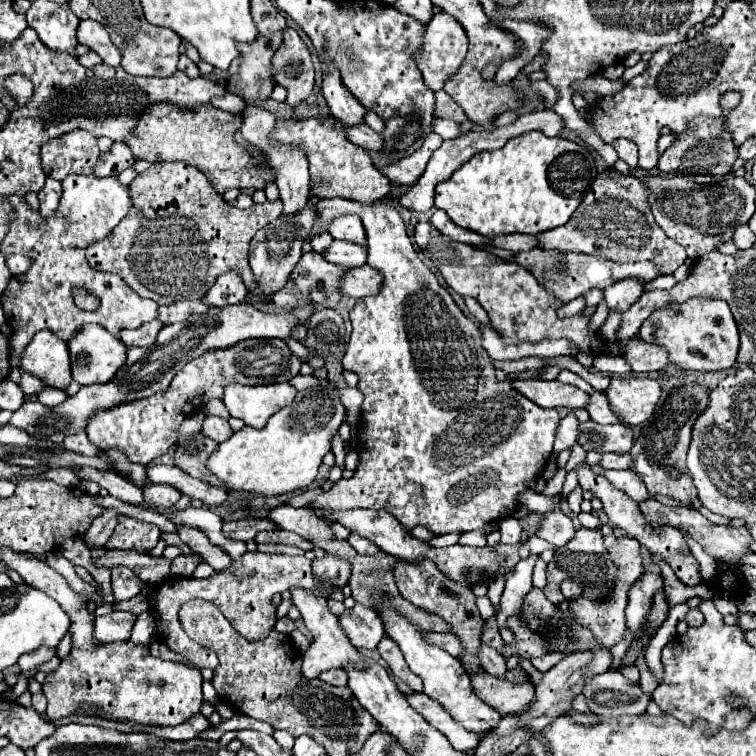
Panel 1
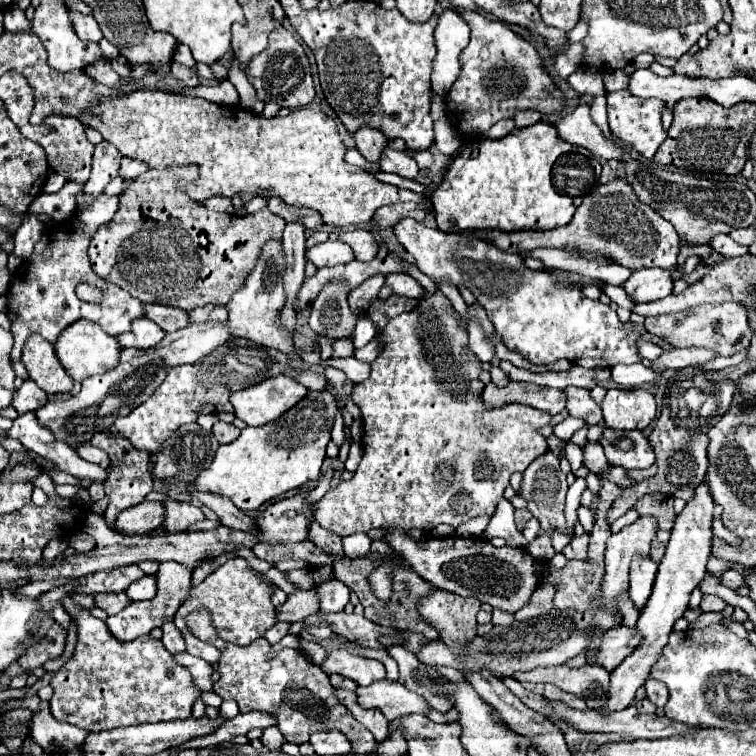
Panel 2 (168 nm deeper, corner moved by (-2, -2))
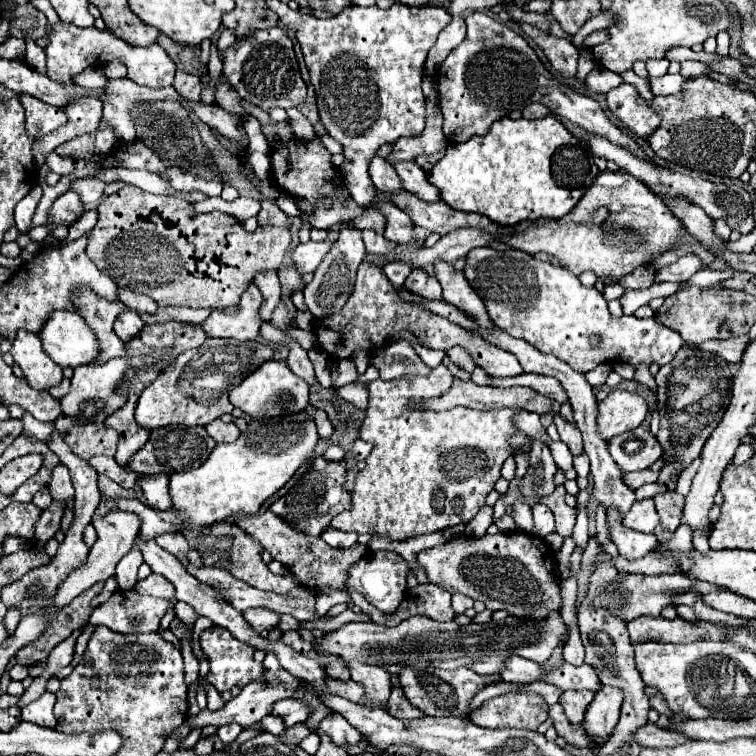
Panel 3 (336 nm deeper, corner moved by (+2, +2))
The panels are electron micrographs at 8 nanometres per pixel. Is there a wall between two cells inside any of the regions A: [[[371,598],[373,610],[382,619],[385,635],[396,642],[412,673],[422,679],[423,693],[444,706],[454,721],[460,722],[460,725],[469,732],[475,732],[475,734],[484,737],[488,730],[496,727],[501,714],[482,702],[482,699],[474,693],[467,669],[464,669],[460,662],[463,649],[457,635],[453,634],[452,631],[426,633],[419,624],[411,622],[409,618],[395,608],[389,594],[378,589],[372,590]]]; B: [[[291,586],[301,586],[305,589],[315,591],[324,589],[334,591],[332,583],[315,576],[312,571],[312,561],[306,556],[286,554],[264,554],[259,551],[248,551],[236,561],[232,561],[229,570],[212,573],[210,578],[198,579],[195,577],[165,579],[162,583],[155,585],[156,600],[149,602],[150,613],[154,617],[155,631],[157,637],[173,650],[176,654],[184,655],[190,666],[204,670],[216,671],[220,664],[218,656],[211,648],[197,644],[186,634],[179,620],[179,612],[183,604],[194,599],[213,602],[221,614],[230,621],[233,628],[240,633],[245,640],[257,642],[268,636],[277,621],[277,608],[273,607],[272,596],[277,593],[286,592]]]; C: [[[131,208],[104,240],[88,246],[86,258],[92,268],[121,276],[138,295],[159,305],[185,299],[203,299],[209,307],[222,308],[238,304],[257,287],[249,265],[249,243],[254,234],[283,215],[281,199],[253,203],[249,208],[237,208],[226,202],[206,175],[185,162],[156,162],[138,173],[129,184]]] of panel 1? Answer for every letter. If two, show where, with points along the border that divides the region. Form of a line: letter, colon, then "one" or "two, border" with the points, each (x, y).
A: two, border (426, 633), (424, 636), (432, 643), (459, 659)
B: one
C: two, border (249, 292), (241, 281), (239, 274), (230, 268), (215, 281), (203, 298)

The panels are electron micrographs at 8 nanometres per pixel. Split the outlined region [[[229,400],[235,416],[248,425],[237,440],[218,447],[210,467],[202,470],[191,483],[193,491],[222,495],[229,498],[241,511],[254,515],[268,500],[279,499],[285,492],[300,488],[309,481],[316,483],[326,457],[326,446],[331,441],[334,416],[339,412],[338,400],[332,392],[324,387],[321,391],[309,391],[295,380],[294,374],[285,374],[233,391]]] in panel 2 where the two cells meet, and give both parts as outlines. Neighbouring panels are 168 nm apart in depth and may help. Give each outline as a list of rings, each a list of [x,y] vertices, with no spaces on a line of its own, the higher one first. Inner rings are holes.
[[[294,374],[272,376],[259,384],[251,385],[249,388],[233,391],[229,400],[237,418],[240,418],[247,426],[260,427],[268,422],[276,421],[282,414],[291,410],[295,404],[304,399],[309,390],[301,382],[295,380]]]
[[[324,387],[321,391],[309,391],[304,399],[276,421],[260,427],[247,426],[241,431],[237,440],[219,446],[210,467],[202,470],[191,483],[193,491],[222,495],[229,498],[241,511],[254,515],[268,500],[279,499],[285,492],[300,488],[309,481],[316,483],[326,457],[326,446],[331,441],[330,431],[334,424],[334,416],[338,412],[338,400],[332,392]]]

